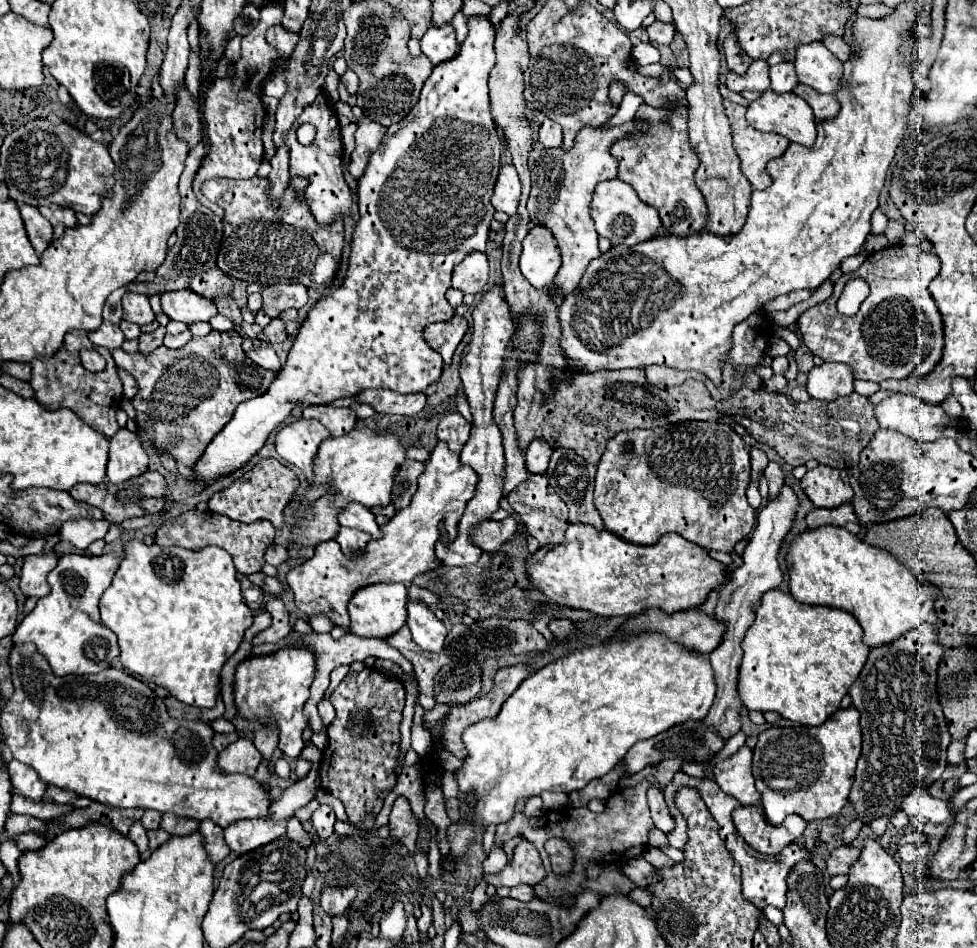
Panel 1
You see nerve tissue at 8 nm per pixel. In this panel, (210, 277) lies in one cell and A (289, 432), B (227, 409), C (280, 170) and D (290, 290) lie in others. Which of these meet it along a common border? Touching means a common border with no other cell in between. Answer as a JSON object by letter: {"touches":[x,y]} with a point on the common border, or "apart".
{"A":"apart","B":"apart","C":"apart","D":"apart"}

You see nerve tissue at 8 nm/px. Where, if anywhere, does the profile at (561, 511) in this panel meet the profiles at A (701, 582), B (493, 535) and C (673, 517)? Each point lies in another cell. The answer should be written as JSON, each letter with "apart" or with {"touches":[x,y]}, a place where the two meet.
{"A":{"touches":[559,542]},"B":{"touches":[518,525]},"C":"apart"}

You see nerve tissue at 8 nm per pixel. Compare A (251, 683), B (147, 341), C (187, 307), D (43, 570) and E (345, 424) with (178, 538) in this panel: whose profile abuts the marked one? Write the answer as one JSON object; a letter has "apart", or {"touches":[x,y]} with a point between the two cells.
{"A":"apart","B":"apart","C":"apart","D":"apart","E":"apart"}

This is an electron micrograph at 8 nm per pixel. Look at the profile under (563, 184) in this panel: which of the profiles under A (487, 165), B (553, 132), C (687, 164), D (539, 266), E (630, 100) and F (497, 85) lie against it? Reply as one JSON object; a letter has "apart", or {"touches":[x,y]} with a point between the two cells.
{"A":"apart","B":{"touches":[548,147]},"C":{"touches":[628,137]},"D":{"touches":[556,244]},"E":{"touches":[618,125]},"F":{"touches":[528,157]}}

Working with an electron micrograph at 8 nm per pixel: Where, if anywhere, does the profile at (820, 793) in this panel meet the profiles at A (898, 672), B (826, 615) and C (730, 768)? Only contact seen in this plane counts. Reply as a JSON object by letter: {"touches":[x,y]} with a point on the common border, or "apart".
{"A":{"touches":[861,750]},"B":{"touches":[823,722]},"C":{"touches":[754,777]}}

